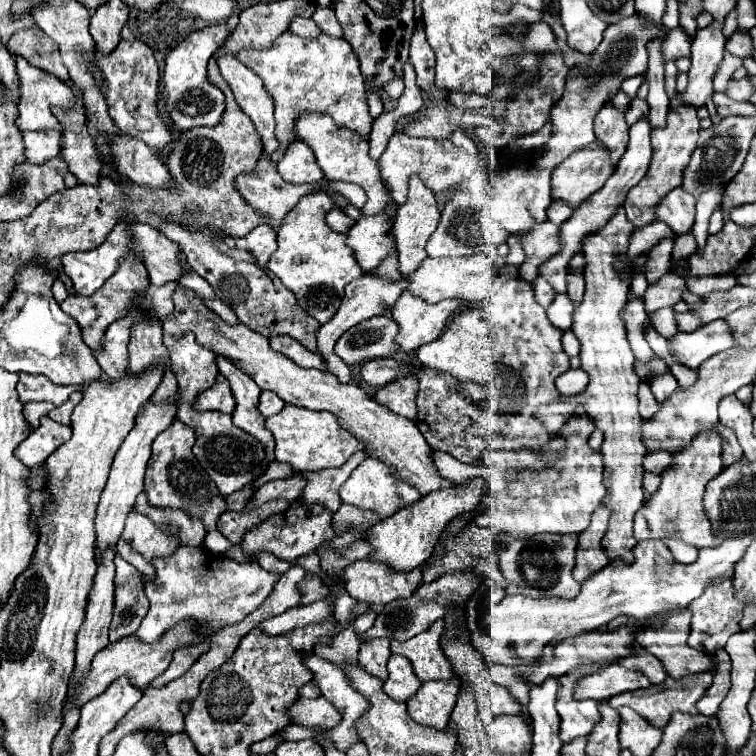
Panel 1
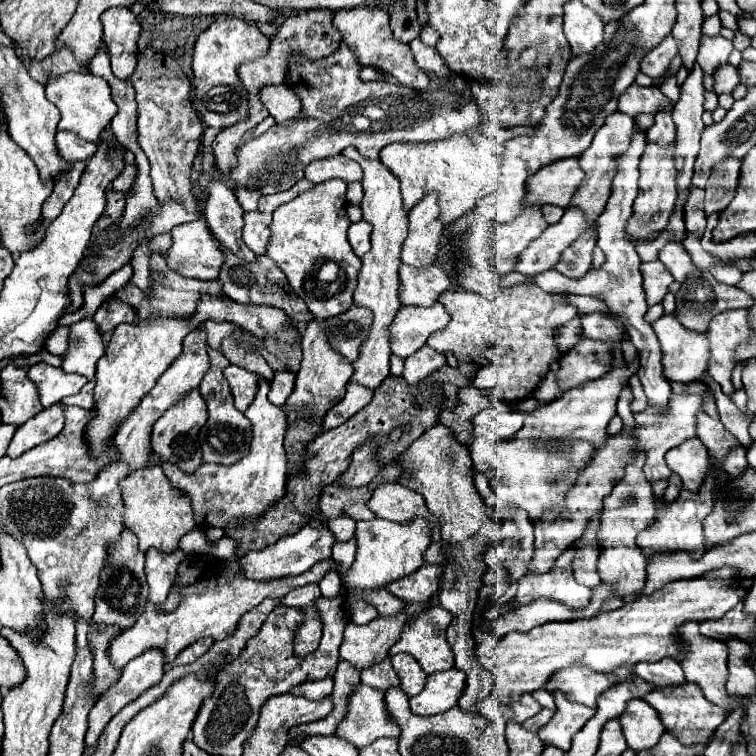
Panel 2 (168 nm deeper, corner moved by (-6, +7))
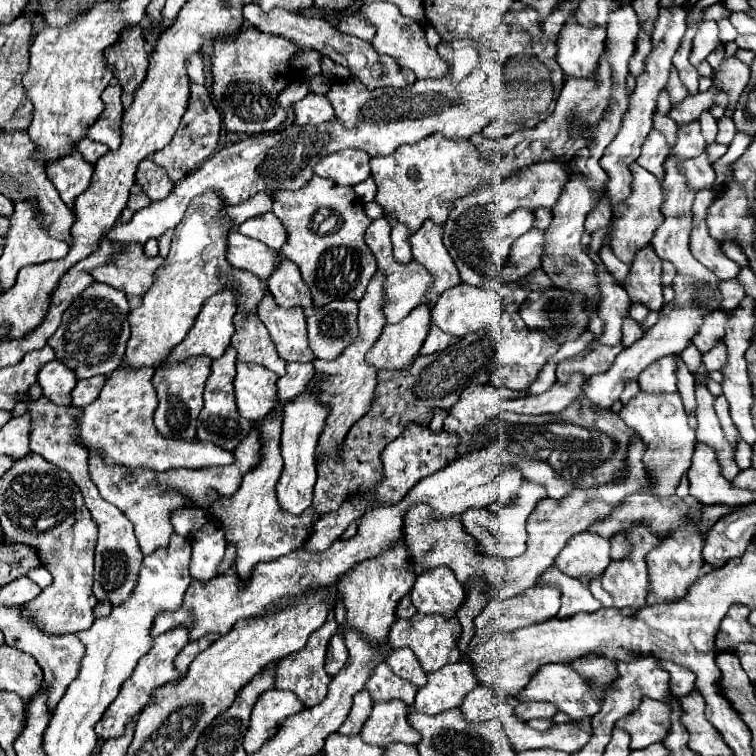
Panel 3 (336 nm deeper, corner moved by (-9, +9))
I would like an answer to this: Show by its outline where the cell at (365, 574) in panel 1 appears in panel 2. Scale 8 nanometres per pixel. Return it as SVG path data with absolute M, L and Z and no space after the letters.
M427 563L421 569L417 569L415 573L397 579L395 583L389 583L385 589L389 593L393 593L395 597L403 599L405 603L411 601L429 601L431 597L437 595L439 589L439 575L441 575L441 567Z

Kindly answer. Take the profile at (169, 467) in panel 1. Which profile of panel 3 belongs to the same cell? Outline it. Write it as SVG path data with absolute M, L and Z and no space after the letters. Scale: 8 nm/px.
M168 357L156 365L152 385L158 393L158 409L154 413L154 425L164 437L172 439L194 439L196 437L196 417L204 405L202 393L204 383L210 375L208 357L192 357L192 361L180 361L180 365L168 365Z

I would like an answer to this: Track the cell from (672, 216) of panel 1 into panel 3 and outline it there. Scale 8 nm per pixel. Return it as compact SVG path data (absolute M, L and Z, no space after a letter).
M702 189L696 193L694 205L692 205L692 233L690 233L690 249L692 255L706 265L720 281L726 279L734 279L740 273L740 267L730 261L722 249L720 249L720 241L712 239L706 227L706 209L710 207L710 203L714 201L714 193L710 189Z

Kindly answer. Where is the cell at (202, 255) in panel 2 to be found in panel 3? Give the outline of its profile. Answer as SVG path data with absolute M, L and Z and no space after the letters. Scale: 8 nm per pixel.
M232 231L228 235L228 261L238 269L250 271L260 281L266 281L274 273L278 257L280 251L268 249L262 241L246 237L240 231Z

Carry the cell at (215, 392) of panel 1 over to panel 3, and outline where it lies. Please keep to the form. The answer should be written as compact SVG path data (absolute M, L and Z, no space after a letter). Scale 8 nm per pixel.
M238 363L234 379L238 413L248 421L268 415L278 403L276 381L278 375L262 365Z

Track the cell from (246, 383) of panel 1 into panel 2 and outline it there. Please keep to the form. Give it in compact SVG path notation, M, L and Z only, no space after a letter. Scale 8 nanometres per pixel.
M265 379L259 381L257 393L245 417L253 423L253 443L251 453L231 467L219 465L203 465L197 473L185 475L177 471L177 467L163 463L163 471L173 481L173 485L181 491L187 491L195 515L197 525L215 525L225 527L231 517L259 517L263 515L269 505L279 501L285 495L285 481L287 481L287 453L283 447L287 421L285 411L275 407L267 399L269 383Z

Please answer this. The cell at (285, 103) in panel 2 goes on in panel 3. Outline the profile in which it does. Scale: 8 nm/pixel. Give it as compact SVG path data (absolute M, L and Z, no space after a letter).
M306 95L302 101L294 105L296 123L298 125L320 125L324 121L334 121L336 115L332 111L332 103L326 95Z

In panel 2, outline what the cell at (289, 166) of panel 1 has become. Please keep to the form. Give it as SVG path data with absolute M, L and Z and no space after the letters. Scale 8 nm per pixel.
M335 155L309 163L305 167L305 177L313 183L323 183L329 179L343 179L349 183L361 179L361 167L343 155Z

